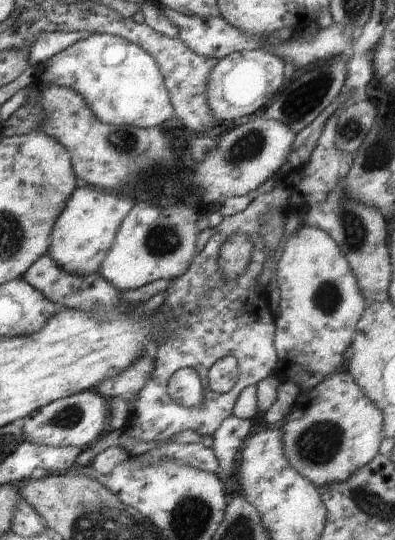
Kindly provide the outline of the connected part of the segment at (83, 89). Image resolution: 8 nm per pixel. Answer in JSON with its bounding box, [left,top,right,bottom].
[35,34,174,128]

